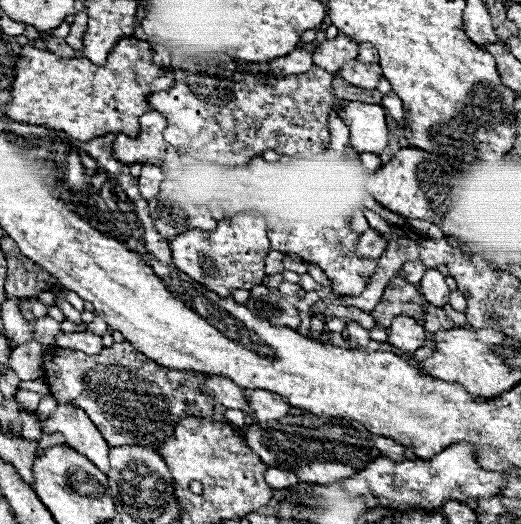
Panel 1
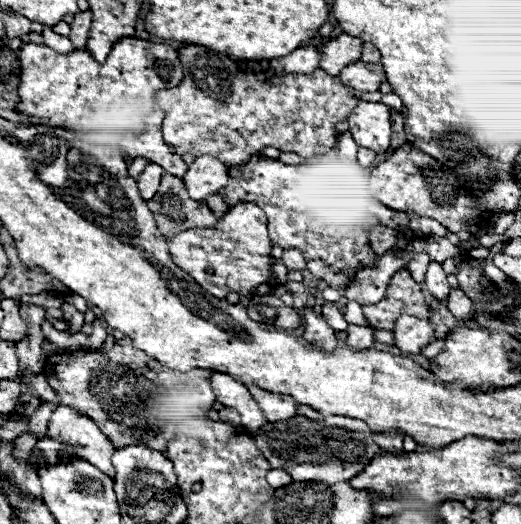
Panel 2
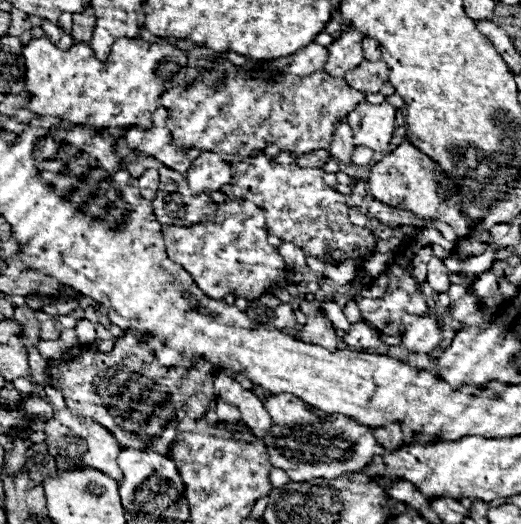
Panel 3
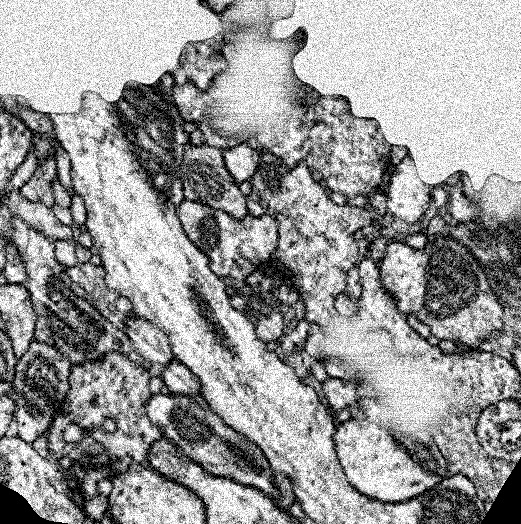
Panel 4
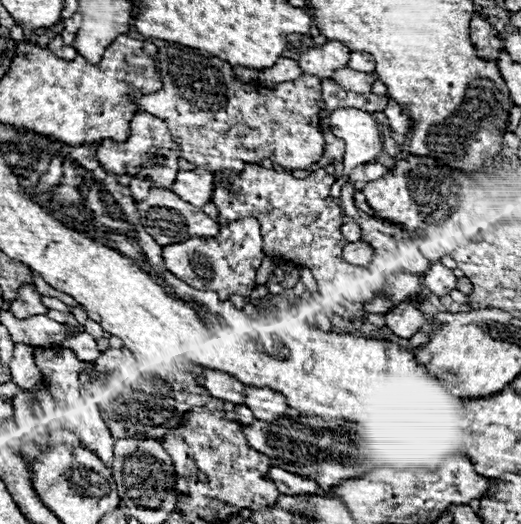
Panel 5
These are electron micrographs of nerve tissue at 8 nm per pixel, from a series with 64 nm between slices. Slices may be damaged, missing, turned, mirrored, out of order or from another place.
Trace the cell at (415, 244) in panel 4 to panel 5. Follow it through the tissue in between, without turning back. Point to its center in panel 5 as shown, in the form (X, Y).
(375, 172)

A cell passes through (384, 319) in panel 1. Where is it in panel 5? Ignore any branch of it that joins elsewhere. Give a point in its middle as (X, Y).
(402, 288)

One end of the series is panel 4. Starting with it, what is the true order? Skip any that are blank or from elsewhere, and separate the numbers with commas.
4, 5, 1, 2, 3

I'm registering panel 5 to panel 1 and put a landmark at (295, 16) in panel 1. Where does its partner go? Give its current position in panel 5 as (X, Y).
(285, 24)

